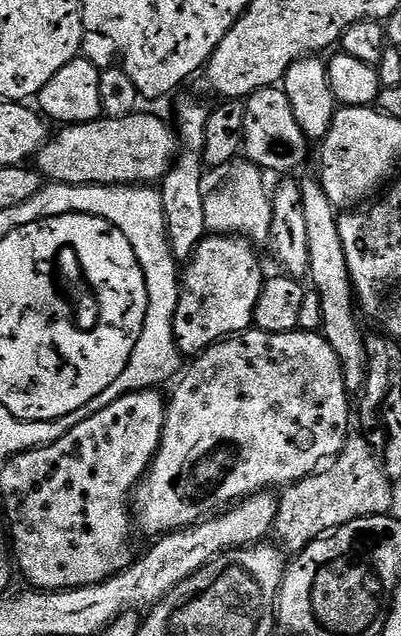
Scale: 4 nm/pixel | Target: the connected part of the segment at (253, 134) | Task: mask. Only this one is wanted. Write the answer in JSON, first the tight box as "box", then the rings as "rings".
{"box":[243,87,311,175],"rings":[[[270,87],[260,89],[251,94],[245,101],[245,110],[247,111],[247,119],[245,120],[245,144],[243,153],[252,164],[256,165],[262,171],[270,171],[281,173],[277,175],[289,175],[292,169],[297,169],[305,161],[305,156],[311,148],[310,142],[307,140],[305,132],[299,127],[299,123],[295,123],[295,111],[291,111],[291,103],[287,99],[285,90],[281,87]]]}

